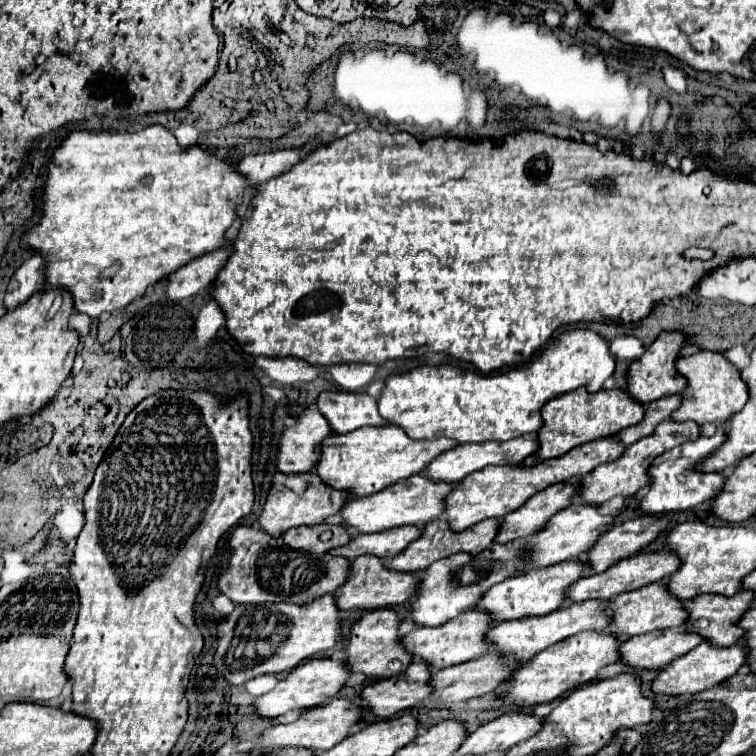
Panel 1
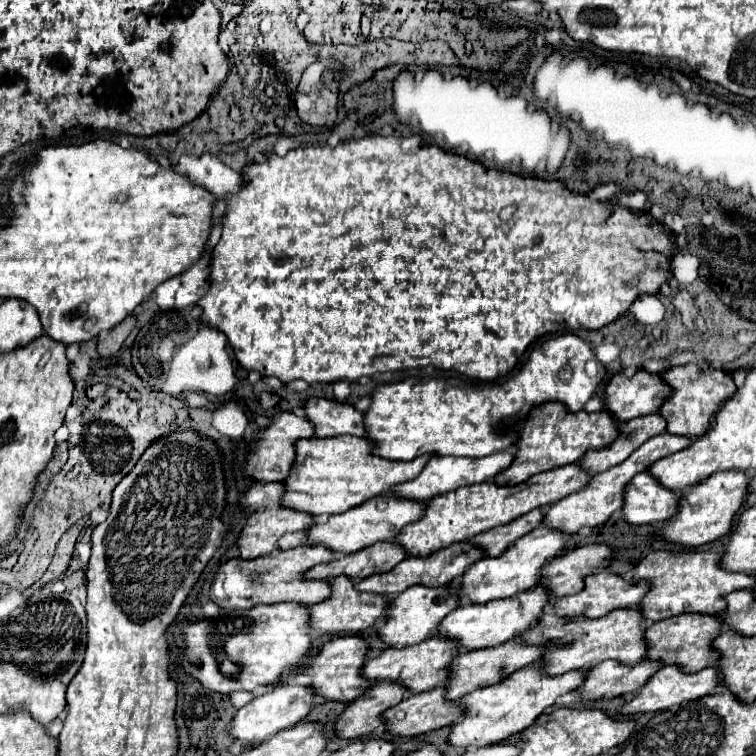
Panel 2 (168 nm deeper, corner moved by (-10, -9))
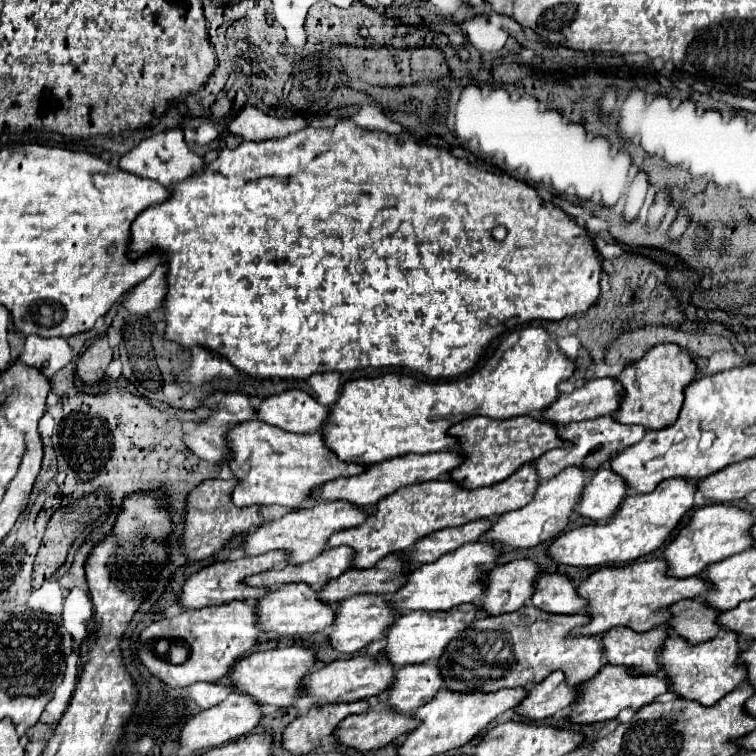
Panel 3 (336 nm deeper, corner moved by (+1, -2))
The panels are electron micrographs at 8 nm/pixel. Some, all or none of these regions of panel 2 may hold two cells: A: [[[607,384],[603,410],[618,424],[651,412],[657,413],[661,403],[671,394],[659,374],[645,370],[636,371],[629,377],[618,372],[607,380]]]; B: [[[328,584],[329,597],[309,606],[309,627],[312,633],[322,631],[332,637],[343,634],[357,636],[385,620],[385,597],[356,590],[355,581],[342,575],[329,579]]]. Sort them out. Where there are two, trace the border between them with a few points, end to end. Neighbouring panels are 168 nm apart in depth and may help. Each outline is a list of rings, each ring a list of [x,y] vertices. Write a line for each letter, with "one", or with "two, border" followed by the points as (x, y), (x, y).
A: one
B: one

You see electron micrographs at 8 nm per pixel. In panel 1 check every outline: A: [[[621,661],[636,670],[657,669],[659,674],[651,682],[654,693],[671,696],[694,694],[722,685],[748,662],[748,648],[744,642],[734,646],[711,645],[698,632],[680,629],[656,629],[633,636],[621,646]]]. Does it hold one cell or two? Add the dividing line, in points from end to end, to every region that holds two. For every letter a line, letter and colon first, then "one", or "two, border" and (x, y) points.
A: two, border (706, 642), (702, 641), (695, 645), (685, 654), (670, 661), (659, 670)

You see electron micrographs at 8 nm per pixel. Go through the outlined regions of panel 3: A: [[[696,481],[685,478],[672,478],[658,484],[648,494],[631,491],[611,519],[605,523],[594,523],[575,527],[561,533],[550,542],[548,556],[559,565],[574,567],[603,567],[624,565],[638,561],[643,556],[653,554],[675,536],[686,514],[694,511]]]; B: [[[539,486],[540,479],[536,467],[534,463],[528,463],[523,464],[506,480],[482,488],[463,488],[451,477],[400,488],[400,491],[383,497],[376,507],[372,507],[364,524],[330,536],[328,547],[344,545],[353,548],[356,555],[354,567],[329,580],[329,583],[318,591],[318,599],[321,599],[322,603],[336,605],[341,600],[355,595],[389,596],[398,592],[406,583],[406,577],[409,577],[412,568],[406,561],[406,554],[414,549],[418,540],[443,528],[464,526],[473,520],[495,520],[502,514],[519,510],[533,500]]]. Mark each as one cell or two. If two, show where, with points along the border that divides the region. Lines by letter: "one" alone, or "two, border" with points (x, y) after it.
A: one
B: two, border (405, 554), (400, 551), (393, 551), (370, 567), (353, 567)

